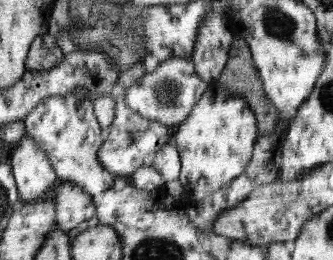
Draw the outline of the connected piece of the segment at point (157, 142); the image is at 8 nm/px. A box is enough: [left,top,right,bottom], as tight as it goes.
[97,60,172,178]

